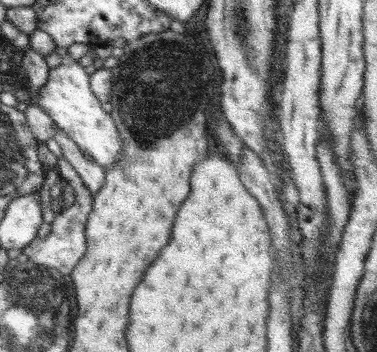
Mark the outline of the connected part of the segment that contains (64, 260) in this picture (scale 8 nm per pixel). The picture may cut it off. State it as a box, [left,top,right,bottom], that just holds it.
[22,156,94,275]

